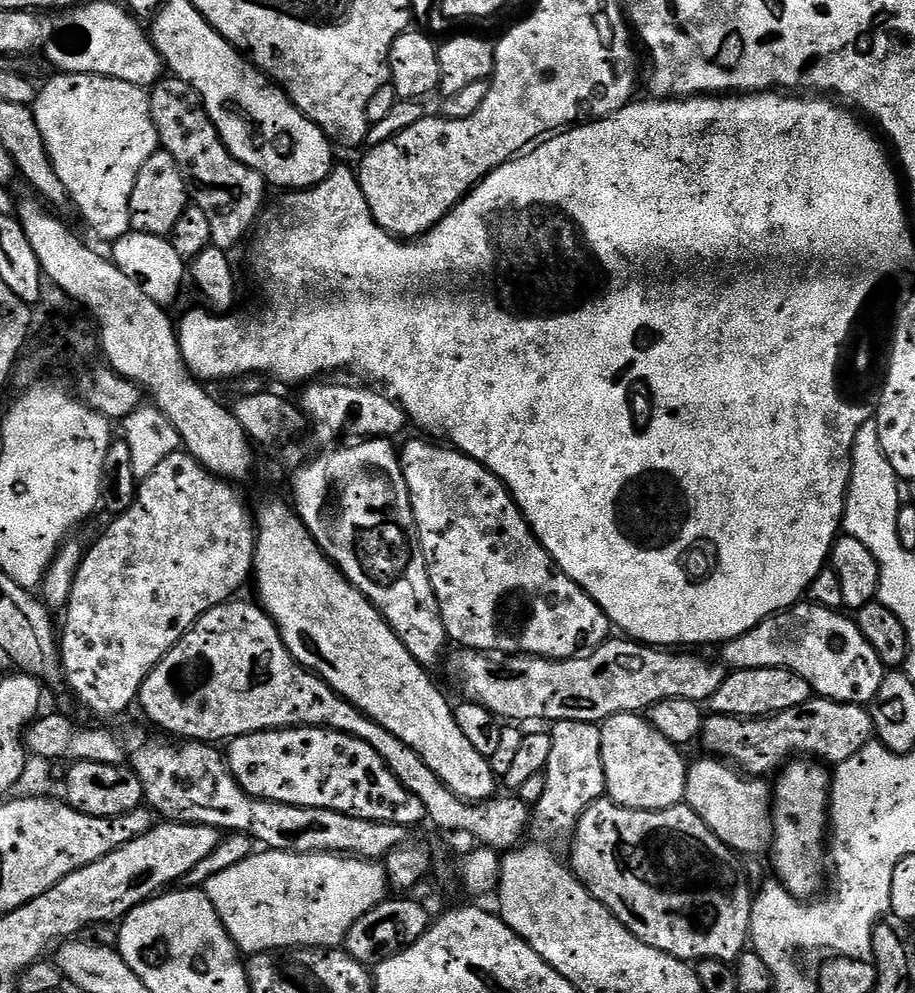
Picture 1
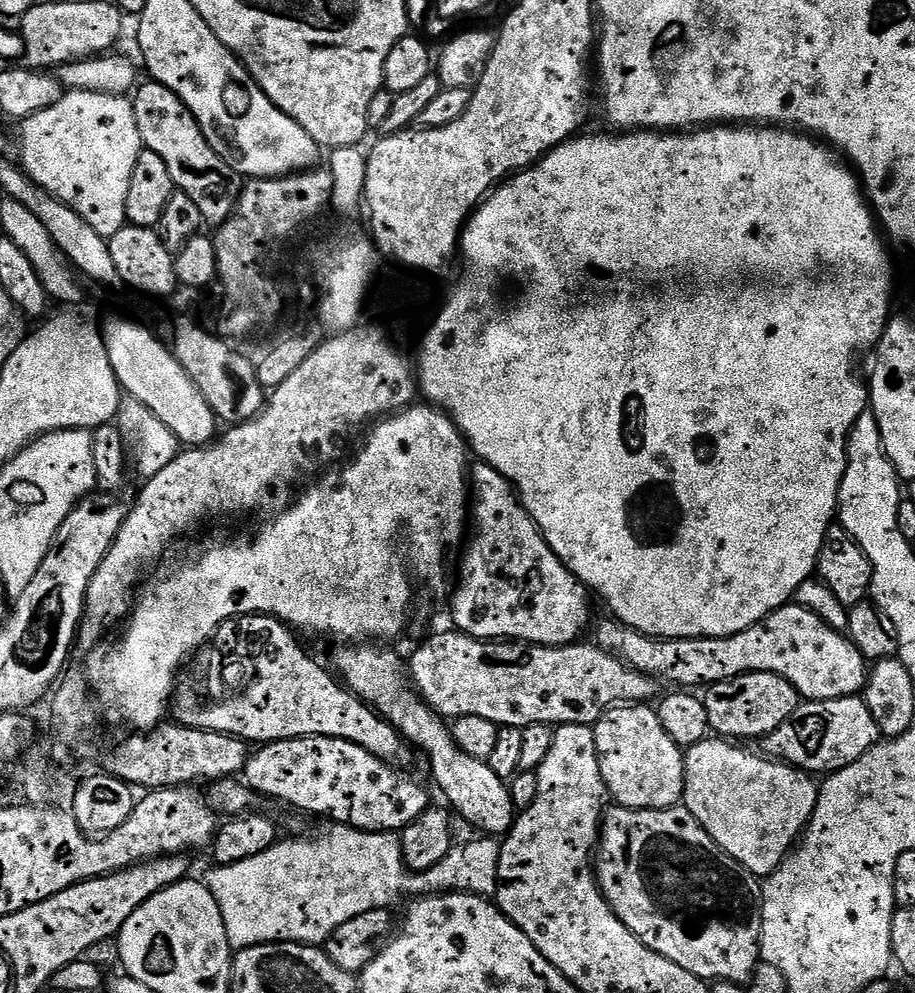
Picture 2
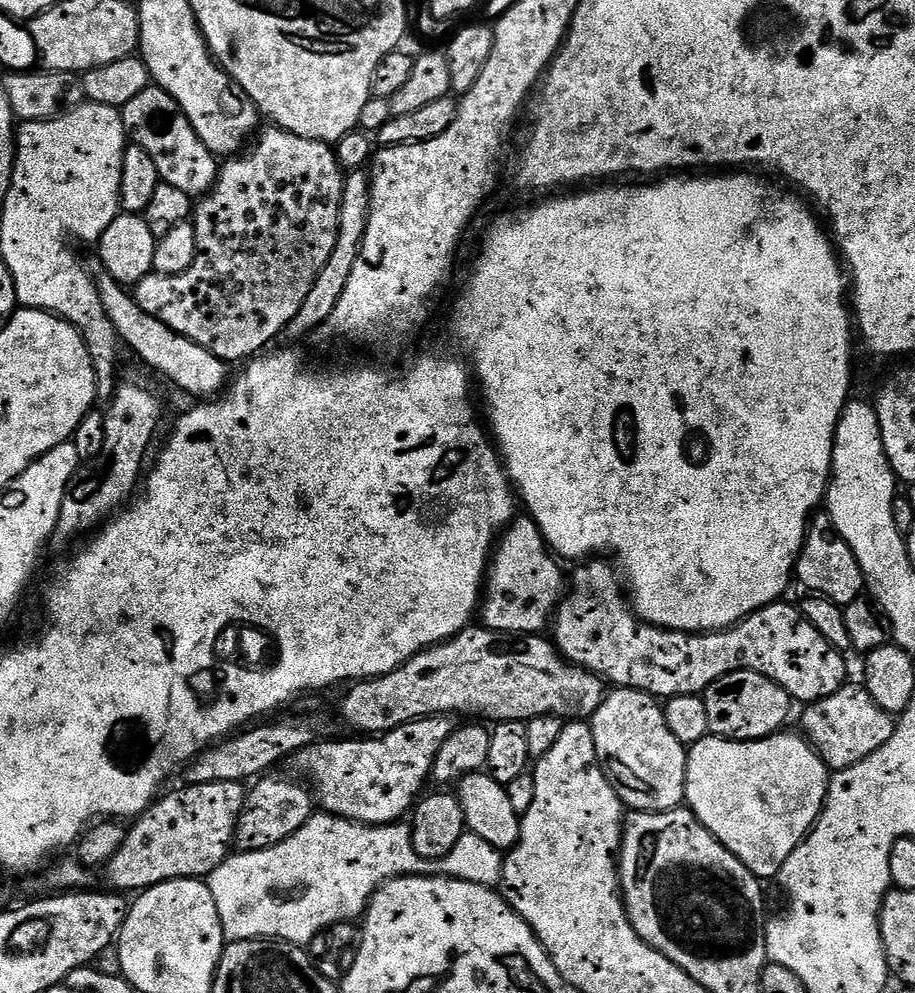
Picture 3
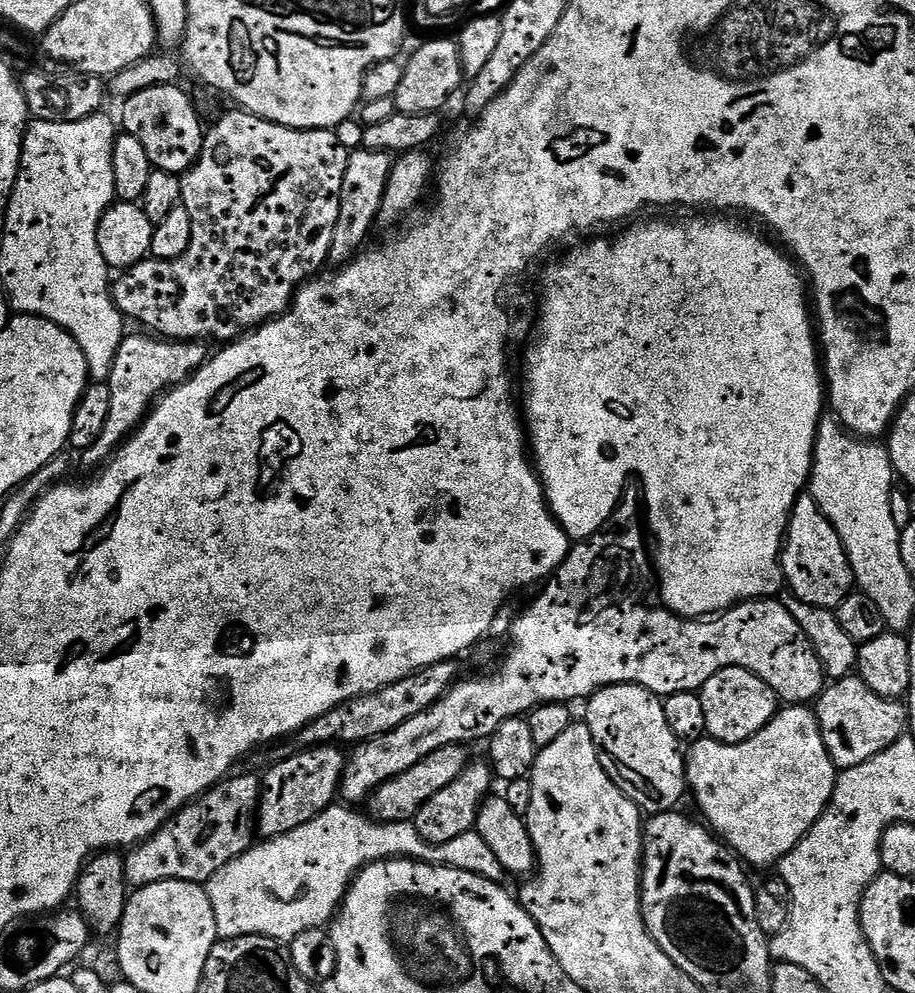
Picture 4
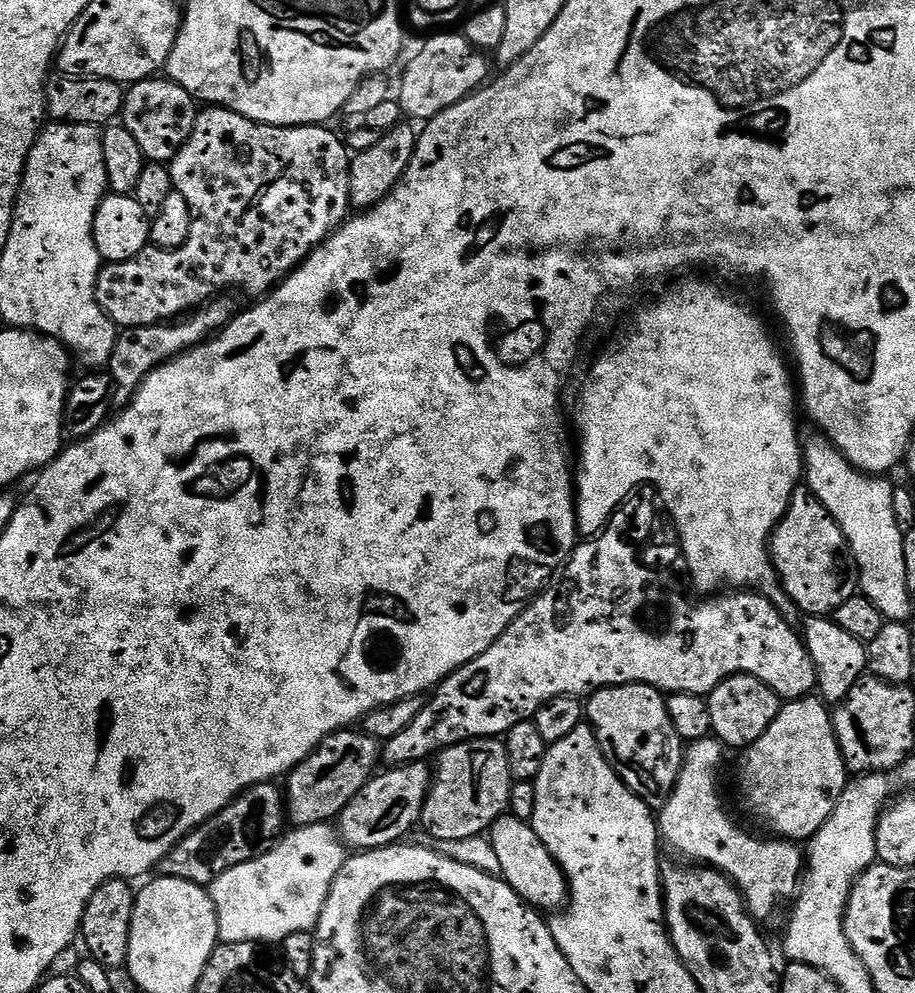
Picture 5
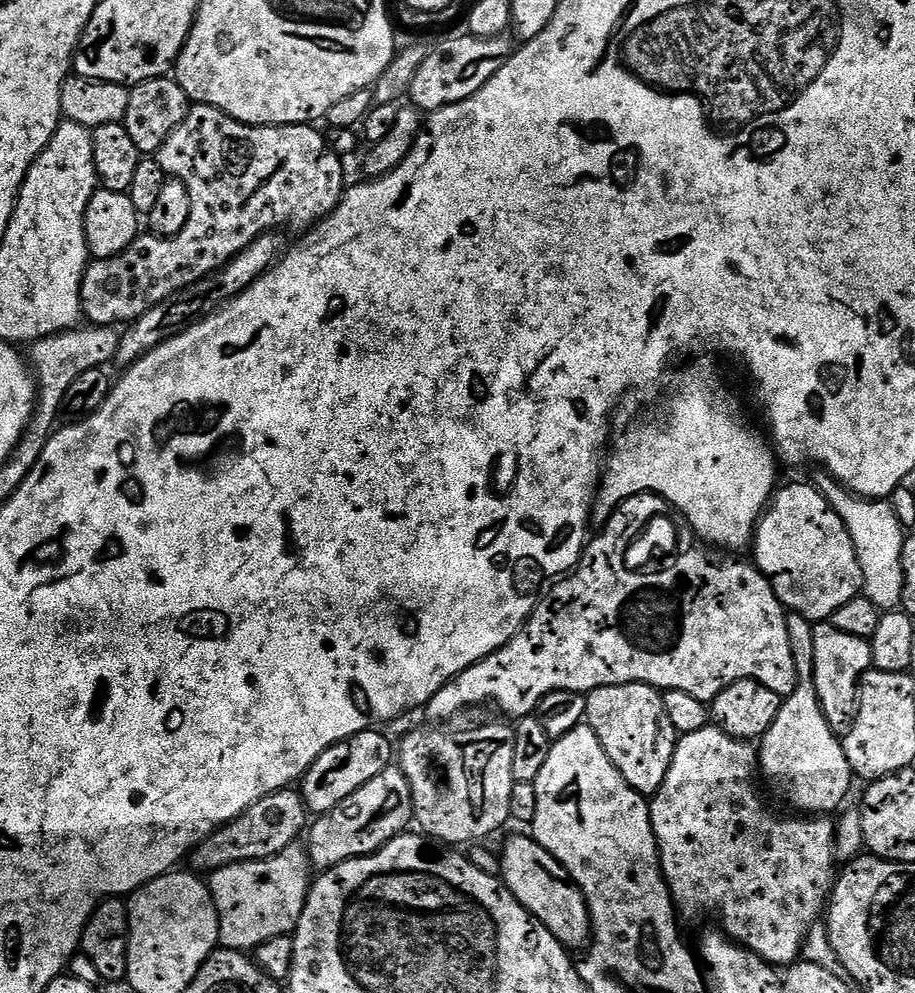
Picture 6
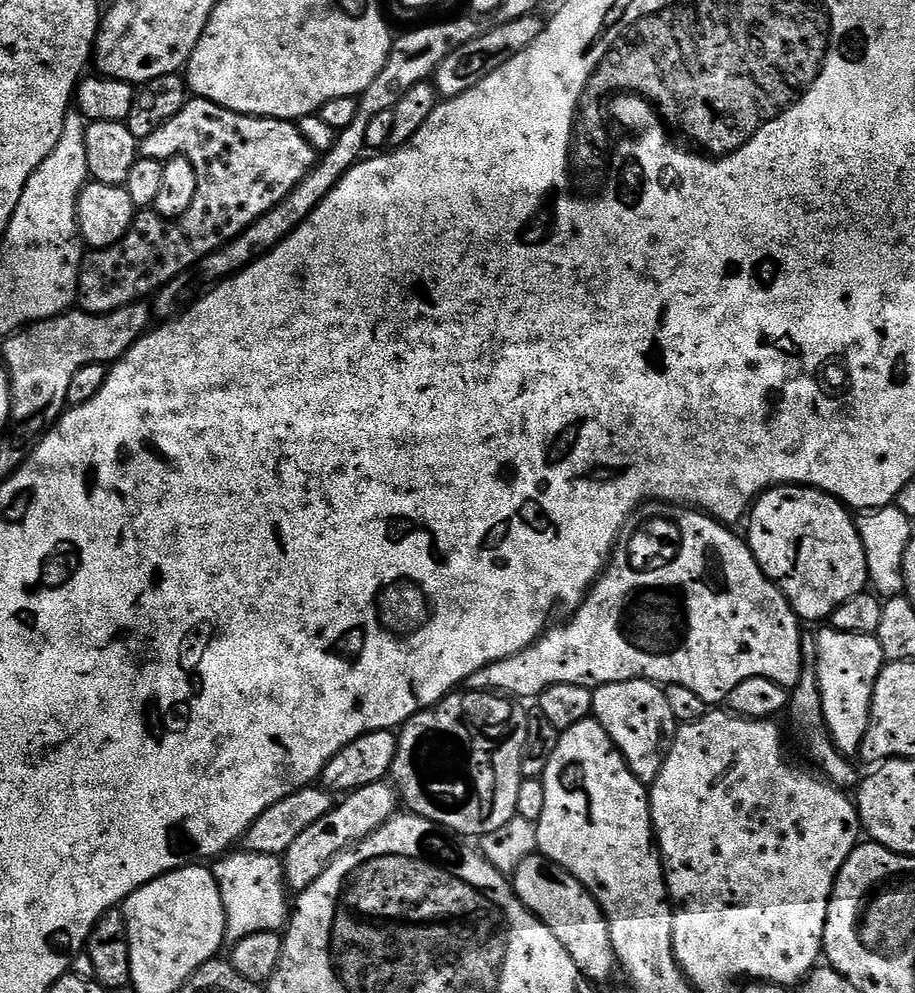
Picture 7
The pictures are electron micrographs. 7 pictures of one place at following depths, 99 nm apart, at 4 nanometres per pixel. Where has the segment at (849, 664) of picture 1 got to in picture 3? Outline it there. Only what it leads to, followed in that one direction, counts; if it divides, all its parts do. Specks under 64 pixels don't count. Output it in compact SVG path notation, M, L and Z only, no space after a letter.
M588 558L577 567L581 568L576 572L576 589L574 589L573 592L571 589L571 591L565 595L564 599L560 601L560 606L554 617L554 623L551 625L550 632L553 632L551 635L554 637L554 643L556 647L560 649L560 655L563 656L564 659L569 660L572 664L578 665L579 668L585 668L587 672L592 672L595 676L600 677L601 680L607 682L609 685L622 688L637 688L639 692L649 692L651 696L657 698L667 698L669 696L694 696L703 694L703 692L705 692L705 690L718 678L722 678L731 672L741 672L741 670L745 668L751 672L762 674L774 682L778 682L778 686L782 686L782 690L786 690L793 701L800 703L801 700L801 705L807 706L816 700L830 698L830 694L834 694L838 689L843 688L846 681L849 679L848 668L844 665L843 658L840 657L843 656L841 649L830 646L830 642L826 642L826 638L822 638L822 634L818 634L818 630L814 630L814 626L810 626L810 622L807 618L800 613L799 607L792 605L791 608L790 605L784 604L785 602L767 604L765 608L759 608L758 611L749 614L745 620L740 621L738 624L733 624L731 628L726 628L722 632L710 632L707 634L673 632L667 628L657 628L655 624L646 624L636 615L635 611L630 607L630 600L626 595L626 588L622 583L622 576L618 571L617 565L615 563L612 563L613 565L607 564L607 562L612 563L604 558Z

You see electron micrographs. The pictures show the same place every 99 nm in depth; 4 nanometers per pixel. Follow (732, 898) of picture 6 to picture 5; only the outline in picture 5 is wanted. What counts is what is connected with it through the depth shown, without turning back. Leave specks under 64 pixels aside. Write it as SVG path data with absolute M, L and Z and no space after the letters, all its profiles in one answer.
M715 738L694 740L687 745L684 754L684 765L678 774L678 782L674 786L672 796L664 808L658 812L658 827L663 843L668 844L676 852L685 856L685 861L696 866L711 866L719 872L725 872L732 877L740 895L744 897L744 907L747 908L753 920L763 922L768 920L784 903L791 901L797 895L806 871L806 856L799 843L783 838L768 838L751 836L744 828L739 828L732 821L724 800L720 797L720 767L724 764L725 745Z

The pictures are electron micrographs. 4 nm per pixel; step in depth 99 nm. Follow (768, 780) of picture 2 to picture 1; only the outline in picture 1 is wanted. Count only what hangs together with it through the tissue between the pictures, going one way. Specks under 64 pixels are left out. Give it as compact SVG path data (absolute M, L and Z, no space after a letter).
M703 758L688 770L684 800L719 840L737 854L767 853L772 834L772 798L763 779L749 778L719 758Z

